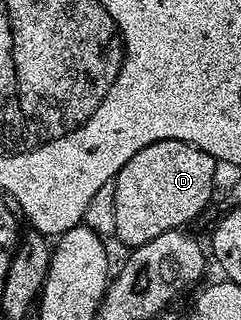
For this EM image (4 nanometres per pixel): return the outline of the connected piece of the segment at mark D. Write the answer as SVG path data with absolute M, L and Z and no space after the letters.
M158 140L154 144L150 144L146 148L142 148L142 152L134 152L134 156L130 156L130 160L126 160L126 164L116 173L114 188L114 228L116 229L115 241L125 242L128 248L135 248L146 244L150 240L154 240L154 236L162 236L171 230L178 230L187 227L187 222L192 222L204 209L208 206L208 201L212 198L212 181L216 178L216 169L218 163L215 158L211 158L206 152L202 152L202 148L194 148L194 144L183 142L182 140Z

